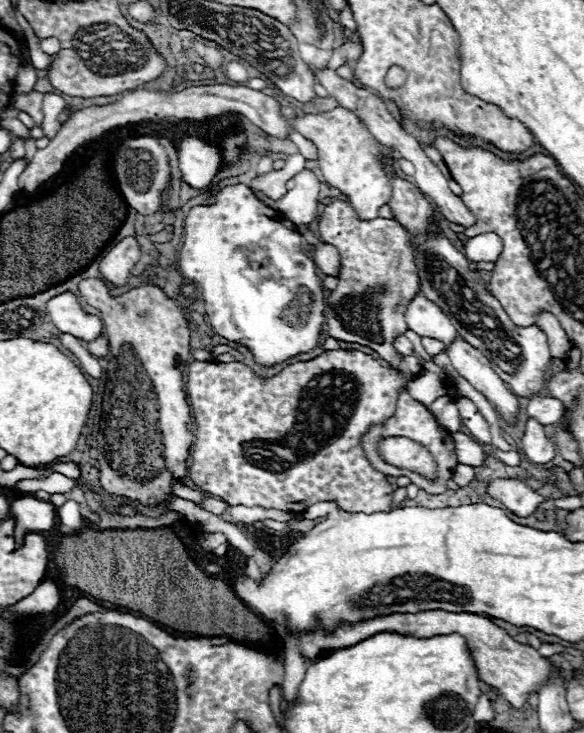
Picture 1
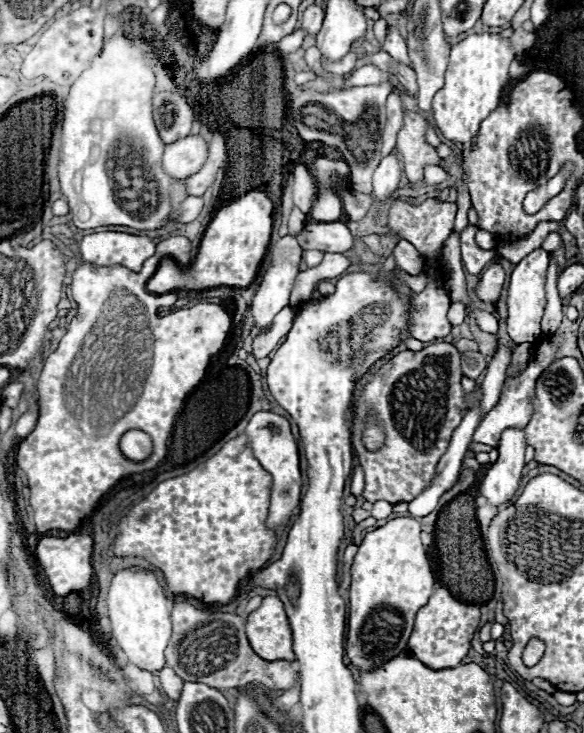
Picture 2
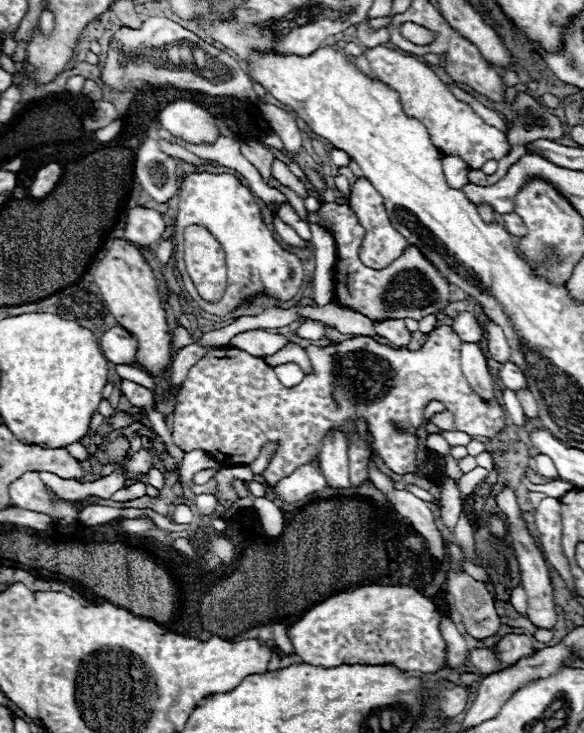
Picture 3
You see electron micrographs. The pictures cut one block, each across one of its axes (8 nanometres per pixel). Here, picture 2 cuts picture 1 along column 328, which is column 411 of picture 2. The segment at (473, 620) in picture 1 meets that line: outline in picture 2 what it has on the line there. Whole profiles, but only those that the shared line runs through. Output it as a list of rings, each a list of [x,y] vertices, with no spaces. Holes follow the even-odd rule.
[[[438,588],[430,596],[428,604],[418,610],[414,632],[408,640],[408,648],[418,660],[422,660],[432,670],[454,668],[466,658],[466,654],[470,650],[472,636],[478,628],[478,622],[480,622],[480,608],[478,606],[462,604],[456,598],[452,598],[452,594],[446,588]]]

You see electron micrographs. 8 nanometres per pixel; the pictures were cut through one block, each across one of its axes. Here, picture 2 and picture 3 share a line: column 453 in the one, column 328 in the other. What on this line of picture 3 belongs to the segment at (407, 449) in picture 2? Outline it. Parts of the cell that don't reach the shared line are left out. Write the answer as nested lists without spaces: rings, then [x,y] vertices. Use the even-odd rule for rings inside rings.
[[[438,326],[428,334],[428,342],[412,352],[406,348],[390,348],[386,344],[376,342],[370,336],[356,336],[350,340],[342,340],[338,344],[330,346],[318,346],[318,380],[314,376],[304,376],[304,380],[294,386],[286,388],[278,382],[276,372],[272,366],[268,366],[262,358],[250,356],[248,352],[236,350],[236,348],[218,348],[210,350],[204,358],[200,358],[188,372],[186,380],[180,384],[178,402],[172,414],[172,442],[184,450],[204,450],[210,454],[216,462],[222,466],[238,466],[238,464],[250,464],[258,458],[262,446],[266,442],[276,442],[278,450],[268,462],[266,470],[262,472],[268,486],[274,486],[278,480],[290,476],[296,468],[310,464],[322,450],[322,438],[330,430],[340,430],[346,434],[348,440],[348,458],[350,458],[350,482],[352,486],[362,486],[368,480],[368,464],[366,458],[374,456],[384,460],[384,464],[392,472],[412,472],[414,464],[400,460],[396,456],[402,456],[402,444],[394,442],[396,438],[414,438],[416,428],[422,422],[422,410],[428,402],[438,400],[442,402],[456,418],[458,430],[474,436],[496,436],[500,430],[504,430],[504,410],[498,400],[492,404],[484,404],[468,386],[462,368],[460,368],[460,340],[454,336],[450,326]],[[358,418],[364,418],[368,424],[368,432],[372,436],[372,444],[362,442],[358,432],[350,432],[346,428],[346,422],[358,422]],[[388,428],[388,430],[386,430]],[[386,432],[390,440],[390,448],[386,448]]]

